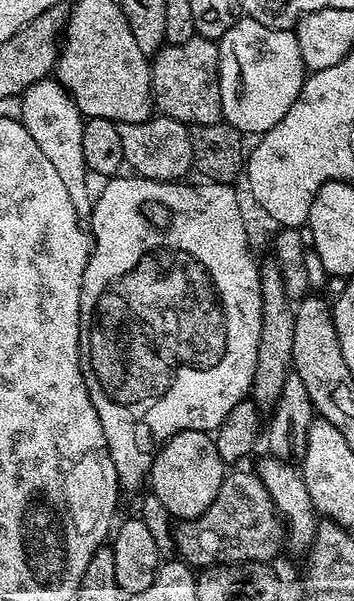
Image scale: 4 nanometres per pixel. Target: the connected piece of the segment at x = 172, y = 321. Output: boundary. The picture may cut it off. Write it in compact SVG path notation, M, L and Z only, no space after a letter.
M117 175L117 176L115 176L115 177L113 177L113 178L111 178L111 179L108 179L108 180L105 180L105 181L104 181L104 182L103 182L103 185L104 185L104 190L102 190L102 191L101 191L101 193L98 193L98 196L97 196L97 197L96 197L96 198L95 198L95 201L94 201L94 204L93 204L93 207L92 207L92 216L91 216L91 218L90 218L90 224L92 224L92 229L91 229L91 225L90 225L90 233L91 233L91 236L92 236L92 237L93 237L93 238L94 238L94 244L93 244L93 245L92 245L92 246L91 246L91 249L90 249L90 252L89 252L89 255L88 255L88 262L87 262L87 263L86 263L86 271L85 271L85 272L84 272L84 274L83 274L83 275L82 275L82 291L81 291L81 292L80 292L80 366L81 366L81 367L82 367L82 375L83 375L83 376L84 376L84 382L85 382L85 383L86 383L86 391L90 391L90 403L94 403L94 411L98 411L98 419L102 419L102 431L103 431L103 432L104 432L104 434L105 434L105 435L106 435L106 443L107 443L107 444L108 444L108 450L109 450L109 451L110 451L110 455L111 455L111 456L112 456L112 458L113 458L113 459L114 459L114 465L115 465L115 467L116 467L116 470L117 470L117 471L118 471L118 475L119 475L119 476L120 476L120 483L121 483L121 486L123 486L123 488L124 488L124 489L125 489L125 490L128 490L128 489L136 489L136 488L138 488L138 487L139 487L139 485L140 485L140 484L142 484L142 483L143 483L143 481L144 481L144 484L145 484L145 481L146 481L146 474L147 474L147 473L148 473L148 472L149 472L149 470L151 470L151 467L152 467L152 461L153 461L153 460L154 460L154 459L155 459L155 457L156 457L156 453L157 453L157 451L158 451L158 450L160 450L160 448L161 448L161 447L163 447L163 445L165 445L165 444L166 444L166 442L167 442L167 441L169 441L169 440L170 440L170 439L171 439L171 437L173 437L173 436L174 436L174 435L178 435L178 434L179 434L179 433L181 433L181 432L182 432L182 431L194 431L194 430L195 430L195 429L203 429L203 430L205 430L205 431L216 431L216 430L217 430L217 429L218 429L218 428L219 428L219 426L220 426L220 425L221 425L221 424L222 424L222 423L223 423L223 420L224 420L224 419L226 419L226 417L227 417L227 416L228 416L228 415L229 415L229 414L230 414L230 411L232 411L232 410L233 410L233 408L234 408L234 405L235 405L235 404L236 404L236 403L238 403L238 402L239 402L239 401L241 401L241 400L243 400L243 399L244 399L244 398L247 398L247 397L248 397L248 396L249 396L249 393L250 393L250 390L251 390L251 387L252 387L252 380L253 380L253 379L254 379L254 367L255 367L255 366L256 366L256 364L257 364L257 363L258 363L258 335L259 335L259 334L260 334L260 332L261 332L261 331L262 331L262 295L261 295L261 294L260 294L260 265L259 265L259 264L258 264L258 261L255 261L255 259L254 259L254 258L252 258L252 249L251 249L251 247L250 247L250 246L248 246L248 229L247 229L247 227L246 227L246 226L244 226L244 213L243 213L243 211L242 211L242 210L240 210L240 201L239 201L239 199L238 199L238 198L236 198L236 193L235 193L235 191L234 191L234 190L232 190L232 188L233 188L233 186L232 186L232 185L231 185L231 184L228 184L228 183L203 183L203 184L204 184L204 185L184 185L184 184L188 184L188 183L181 183L181 182L180 182L180 181L155 181L155 180L154 180L154 179L146 179L146 178L145 178L145 177L138 177L138 176L135 176L135 175L127 175L127 176L128 176L128 177L124 177L124 176L125 176L125 175Z

